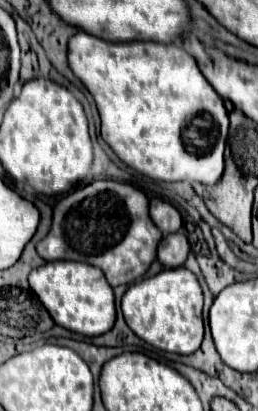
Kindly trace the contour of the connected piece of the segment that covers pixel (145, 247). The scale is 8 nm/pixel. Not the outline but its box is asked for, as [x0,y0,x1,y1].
[37,179,163,287]

